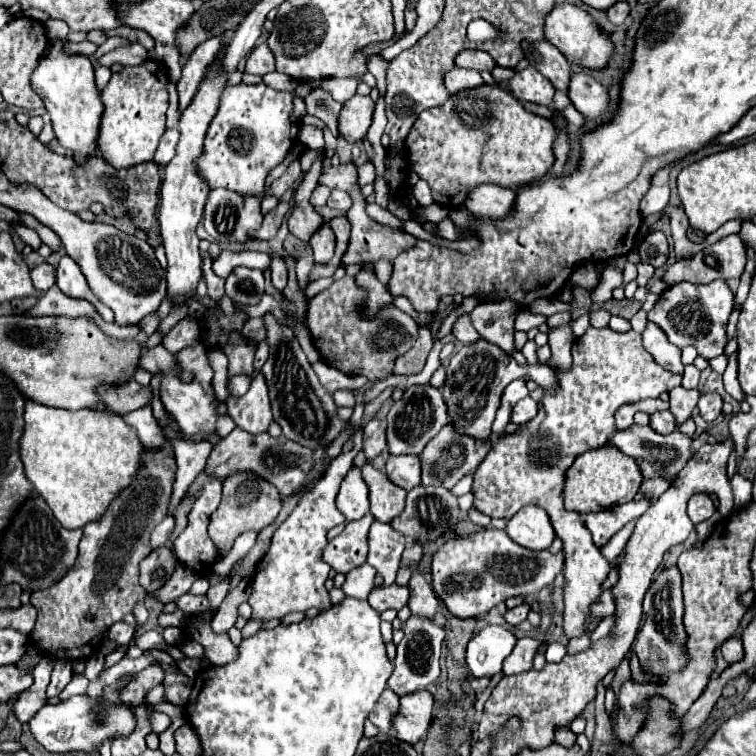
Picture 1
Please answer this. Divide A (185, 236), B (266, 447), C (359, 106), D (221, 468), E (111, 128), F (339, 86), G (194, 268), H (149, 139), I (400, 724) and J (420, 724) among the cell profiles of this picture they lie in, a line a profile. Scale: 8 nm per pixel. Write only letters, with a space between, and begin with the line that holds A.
A G
B D
C
E H
F
I J

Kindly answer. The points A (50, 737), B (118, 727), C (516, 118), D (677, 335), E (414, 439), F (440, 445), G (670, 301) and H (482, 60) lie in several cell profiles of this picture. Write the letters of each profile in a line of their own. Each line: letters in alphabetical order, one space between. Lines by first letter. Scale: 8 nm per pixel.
A B
C
D G
E
F
H

